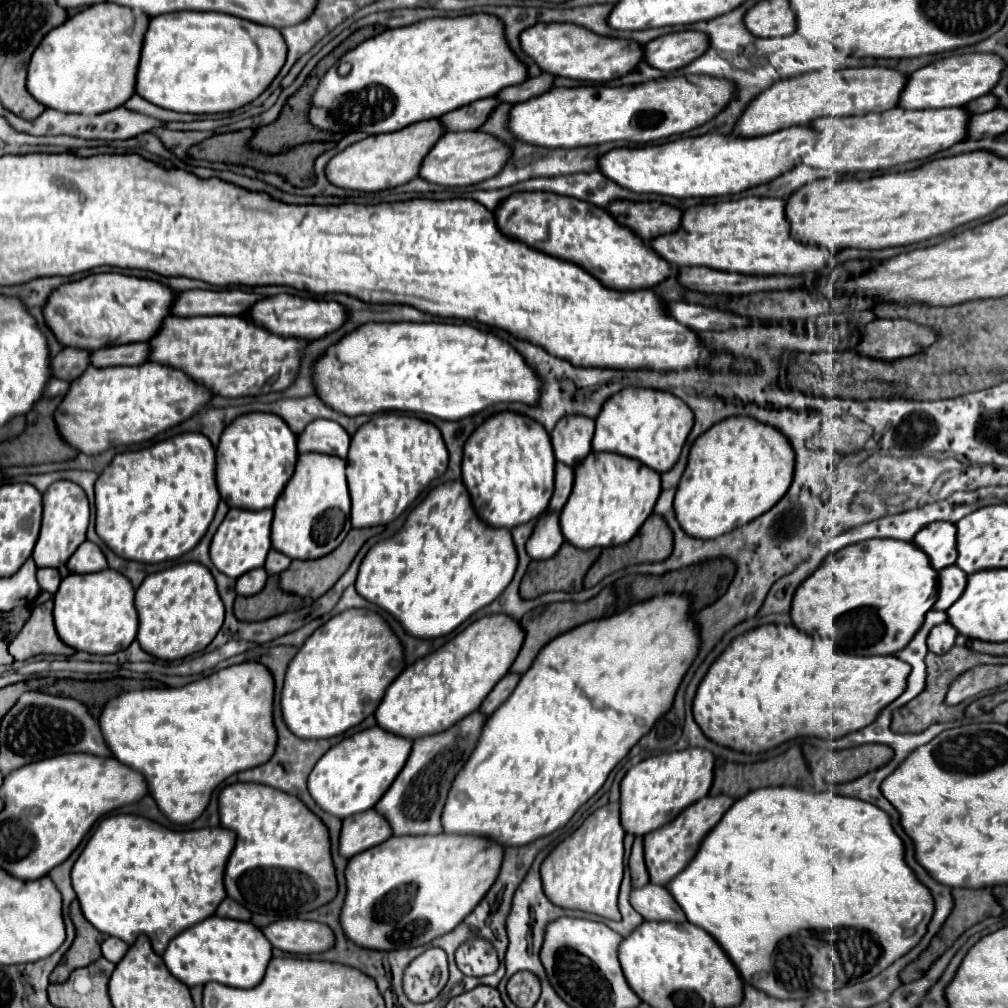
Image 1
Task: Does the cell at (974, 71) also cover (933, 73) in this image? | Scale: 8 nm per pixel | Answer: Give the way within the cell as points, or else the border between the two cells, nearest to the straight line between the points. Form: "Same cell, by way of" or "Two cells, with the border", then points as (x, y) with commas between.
Same cell, by way of (974, 74)

